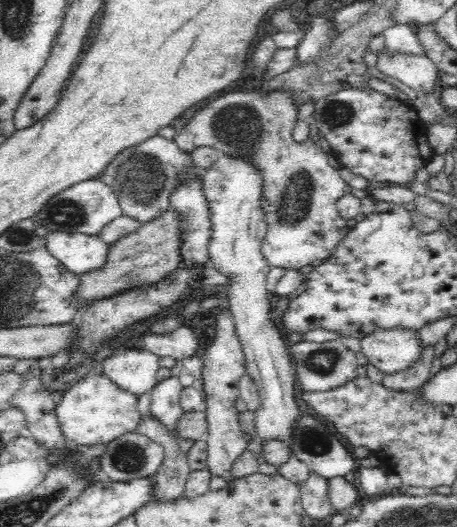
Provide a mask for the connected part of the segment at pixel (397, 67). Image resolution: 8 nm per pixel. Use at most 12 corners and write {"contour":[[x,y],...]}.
{"contour":[[377,51],[375,66],[415,91],[440,87],[425,55]]}

